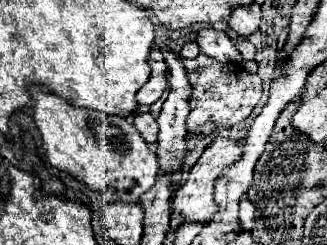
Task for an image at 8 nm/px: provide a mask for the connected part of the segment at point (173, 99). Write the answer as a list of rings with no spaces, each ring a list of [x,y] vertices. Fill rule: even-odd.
[[[162,47],[160,49],[164,53],[164,59],[168,63],[168,69],[170,69],[170,93],[168,93],[168,99],[164,101],[162,105],[162,111],[160,111],[160,117],[158,117],[158,125],[160,125],[160,133],[158,133],[158,149],[156,149],[156,157],[158,157],[158,165],[160,165],[160,173],[172,173],[172,179],[170,179],[170,191],[174,195],[174,191],[180,187],[180,173],[182,173],[182,165],[184,165],[184,157],[188,153],[188,147],[186,147],[186,137],[188,137],[188,131],[186,131],[186,117],[190,113],[190,107],[188,107],[188,99],[190,99],[190,83],[186,79],[186,71],[184,71],[184,65],[182,65],[182,59],[178,57],[178,53]]]

